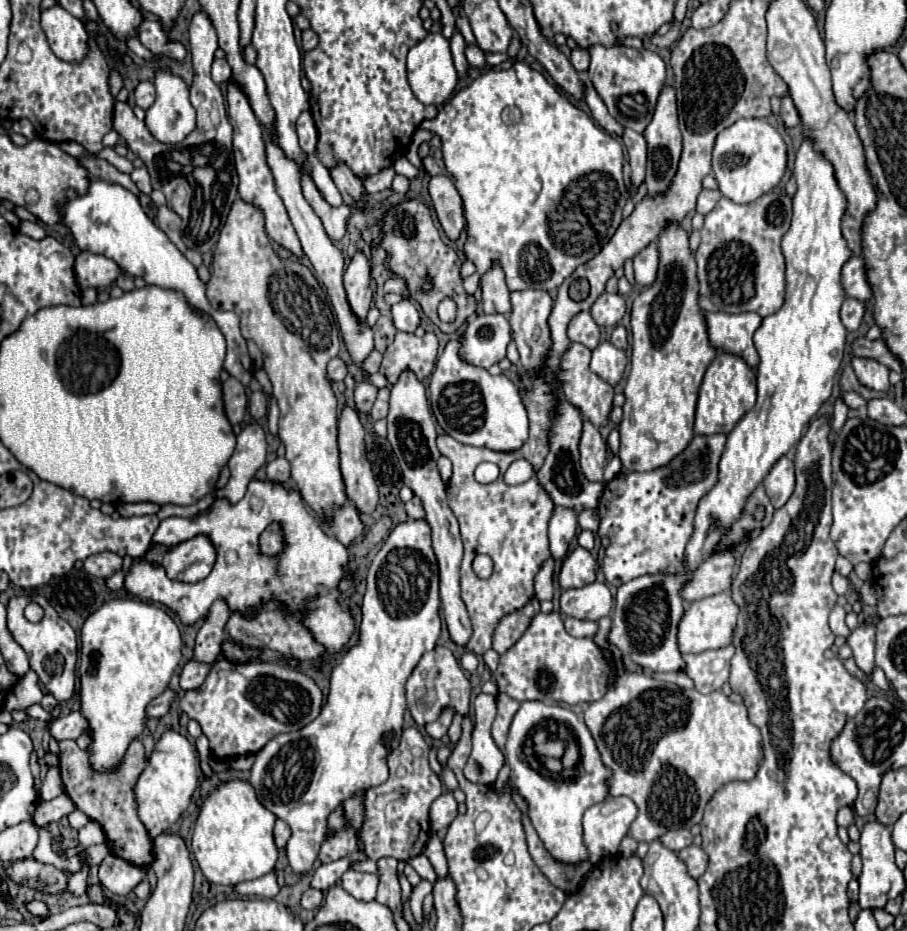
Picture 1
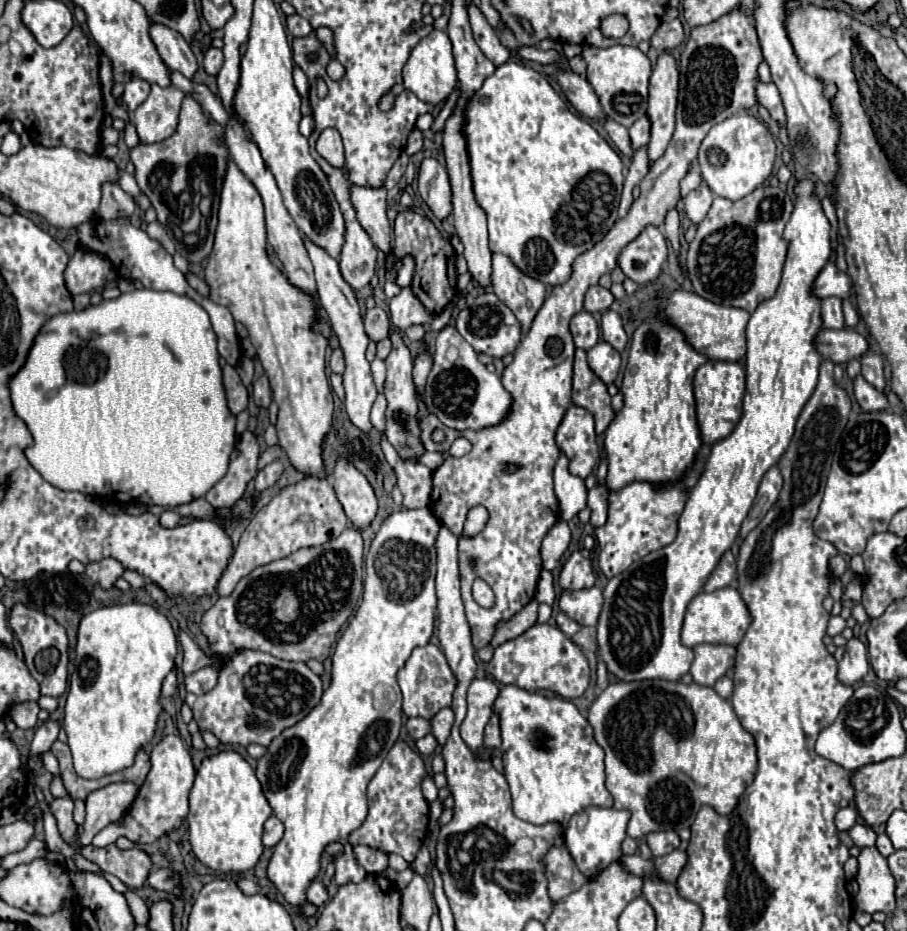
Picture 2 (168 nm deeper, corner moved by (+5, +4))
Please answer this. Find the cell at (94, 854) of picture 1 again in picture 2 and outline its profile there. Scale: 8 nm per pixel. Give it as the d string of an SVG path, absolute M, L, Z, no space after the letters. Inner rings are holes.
M175 734L165 736L153 748L151 772L147 774L147 780L139 788L139 794L135 796L135 800L133 800L131 808L127 810L127 814L123 816L121 824L109 824L101 832L97 832L93 838L93 846L99 846L99 848L109 846L119 836L125 836L135 844L147 844L147 842L155 842L159 836L163 836L171 830L177 830L189 812L187 796L189 796L189 788L193 786L193 778L195 778L195 768L193 768L191 756L189 756L187 748L183 746L181 738Z

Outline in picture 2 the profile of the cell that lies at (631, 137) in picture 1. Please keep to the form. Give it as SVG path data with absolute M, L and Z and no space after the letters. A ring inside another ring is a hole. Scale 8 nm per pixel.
M641 116L631 128L629 128L629 136L633 142L633 150L639 150L641 146L645 146L649 142L651 136L651 122L647 116Z

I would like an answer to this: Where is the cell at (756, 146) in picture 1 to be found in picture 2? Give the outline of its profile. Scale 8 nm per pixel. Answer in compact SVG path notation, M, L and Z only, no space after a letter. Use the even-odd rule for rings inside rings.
M733 114L731 118L715 124L703 138L699 148L699 166L703 182L721 198L741 200L761 186L775 162L775 142L767 126L751 114Z

